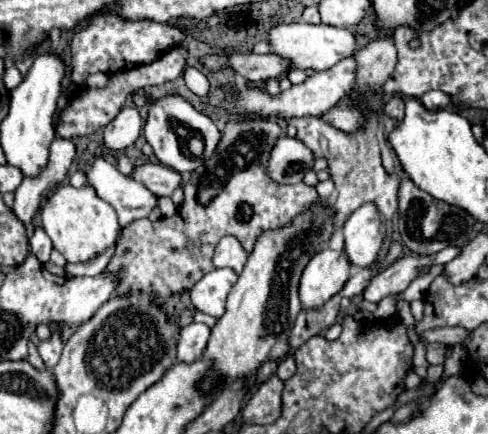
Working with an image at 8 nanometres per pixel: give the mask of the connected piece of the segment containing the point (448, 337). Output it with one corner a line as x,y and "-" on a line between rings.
440,327
440,329
428,329
420,333
420,339
424,343
444,343
444,345
458,345
466,339
468,331
460,327

